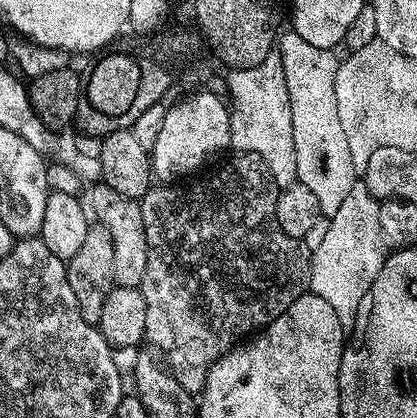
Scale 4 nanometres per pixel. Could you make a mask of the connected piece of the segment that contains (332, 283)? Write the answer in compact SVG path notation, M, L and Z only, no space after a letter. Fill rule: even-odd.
M357 184L351 189L349 196L345 196L341 208L337 208L337 212L330 215L330 219L329 232L326 233L325 240L317 247L316 251L310 252L310 293L331 292L327 290L356 290L356 292L368 290L373 284L373 280L377 280L379 270L385 261L385 243L379 234L379 202L371 197L366 185Z

